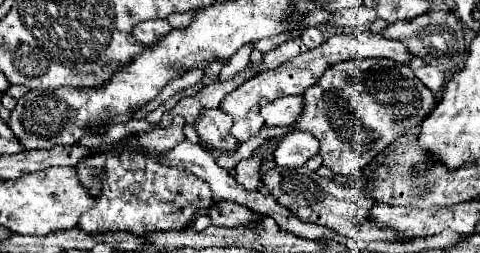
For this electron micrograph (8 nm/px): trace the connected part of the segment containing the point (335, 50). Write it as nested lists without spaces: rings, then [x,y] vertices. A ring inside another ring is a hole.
[[[345,32],[345,34],[335,34],[331,36],[327,42],[323,42],[321,46],[313,48],[313,50],[307,50],[305,54],[299,54],[295,56],[293,60],[281,64],[279,68],[275,70],[265,70],[261,72],[259,76],[243,82],[237,90],[233,90],[231,94],[227,94],[223,100],[221,100],[221,106],[219,110],[225,110],[225,114],[229,114],[233,118],[233,128],[229,130],[229,134],[233,134],[233,138],[237,138],[237,144],[243,144],[247,142],[251,136],[257,136],[263,128],[263,118],[259,114],[259,104],[257,100],[259,98],[283,98],[283,96],[299,96],[303,94],[309,86],[313,86],[325,68],[333,66],[335,62],[343,62],[343,60],[349,60],[349,58],[357,58],[357,60],[363,60],[363,58],[391,58],[395,62],[401,62],[401,64],[407,64],[413,54],[407,52],[407,48],[397,42],[397,40],[389,40],[389,38],[383,38],[383,36],[373,36],[371,32]]]

